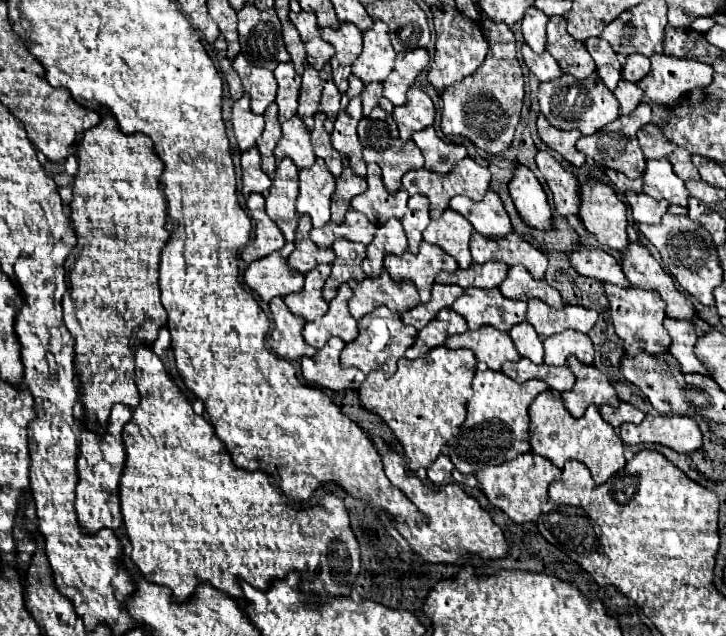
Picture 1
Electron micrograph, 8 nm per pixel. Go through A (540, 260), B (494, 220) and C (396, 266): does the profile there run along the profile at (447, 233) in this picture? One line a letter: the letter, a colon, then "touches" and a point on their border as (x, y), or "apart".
A: touches (469, 247)
B: touches (464, 217)
C: touches (444, 251)

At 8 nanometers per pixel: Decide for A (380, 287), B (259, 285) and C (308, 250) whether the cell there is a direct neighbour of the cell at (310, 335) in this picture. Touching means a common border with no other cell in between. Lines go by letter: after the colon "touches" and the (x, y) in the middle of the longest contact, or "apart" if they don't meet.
A: touches (347, 303)
B: apart
C: apart

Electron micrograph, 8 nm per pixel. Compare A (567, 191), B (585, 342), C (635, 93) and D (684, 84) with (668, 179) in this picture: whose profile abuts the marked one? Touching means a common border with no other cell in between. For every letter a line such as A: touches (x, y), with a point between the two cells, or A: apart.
A: apart
B: apart
C: apart
D: apart

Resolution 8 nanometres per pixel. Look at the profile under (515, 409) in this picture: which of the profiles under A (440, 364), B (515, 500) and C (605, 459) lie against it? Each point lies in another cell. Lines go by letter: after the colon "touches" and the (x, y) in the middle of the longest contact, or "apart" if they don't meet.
A: touches (466, 411)
B: touches (501, 463)
C: touches (529, 417)

